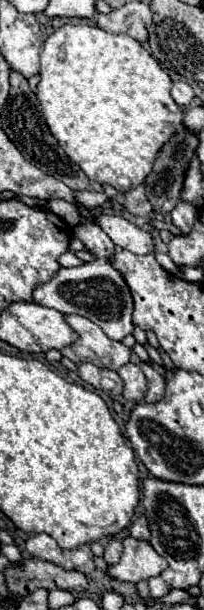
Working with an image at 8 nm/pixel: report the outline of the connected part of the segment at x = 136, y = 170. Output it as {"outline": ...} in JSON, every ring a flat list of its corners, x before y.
{"outline":[[65,24,63,28,53,32,45,40,45,46,43,46,43,52,41,52,41,72,39,74,41,74,41,82,37,86,37,98,39,98,41,112,45,116,45,122,47,122,49,130,51,130,51,134,57,138,57,142,65,150,65,154,75,164,79,164,79,168,89,176,89,180,95,180,99,184,109,184,117,192,127,192,127,190,137,188,139,184,143,184,143,180,151,172,151,166,153,166,153,160,155,160,157,152,173,136,177,126,181,126,181,122,183,122,183,112,169,94,171,84,173,84,171,78,167,76,167,72,153,60,153,56,143,46,137,40,133,40,131,36,127,36,127,34,109,34,109,32,105,32,105,30,97,28,97,26]]}

